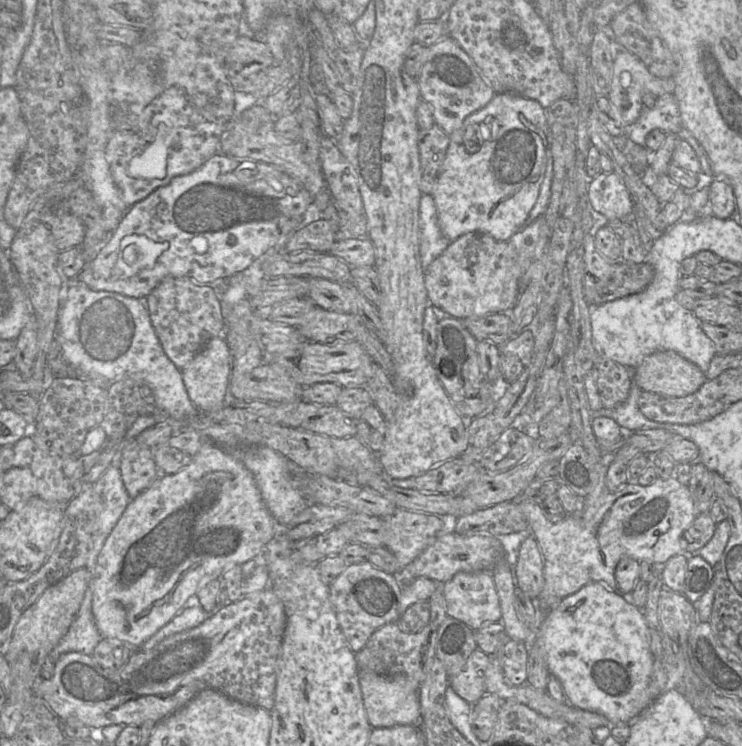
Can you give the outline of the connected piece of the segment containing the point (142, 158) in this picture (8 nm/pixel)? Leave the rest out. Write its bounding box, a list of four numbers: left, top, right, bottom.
[129,133,167,178]

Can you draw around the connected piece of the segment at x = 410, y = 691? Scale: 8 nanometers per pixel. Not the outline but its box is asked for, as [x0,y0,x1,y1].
[359,670,421,729]

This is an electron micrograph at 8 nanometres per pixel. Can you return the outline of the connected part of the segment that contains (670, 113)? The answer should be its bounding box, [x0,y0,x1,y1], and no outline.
[625,93,712,175]

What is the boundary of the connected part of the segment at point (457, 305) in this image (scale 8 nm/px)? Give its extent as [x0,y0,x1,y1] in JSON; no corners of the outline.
[424,232,522,320]

